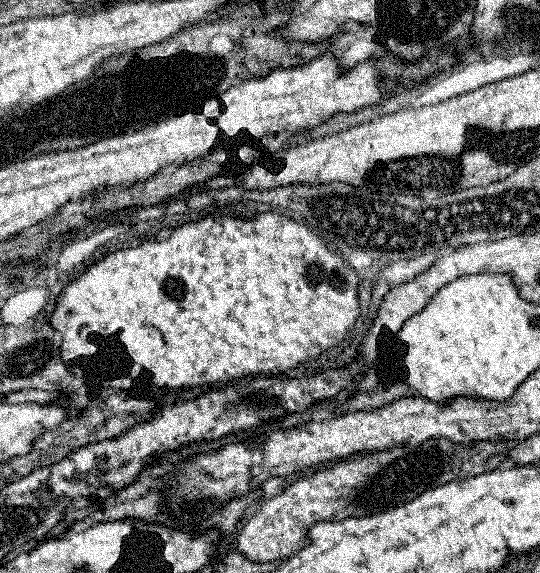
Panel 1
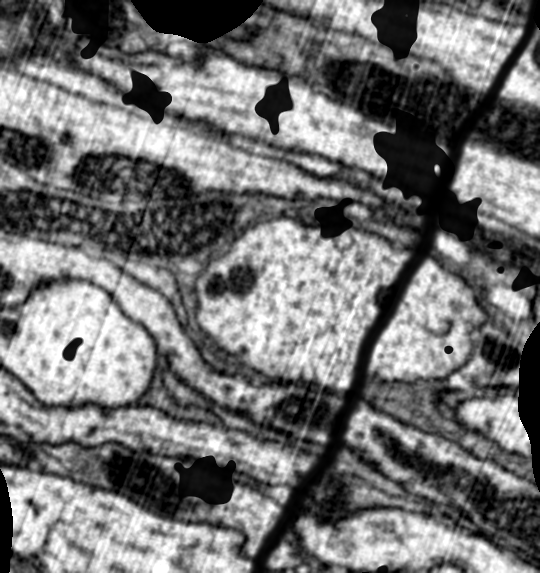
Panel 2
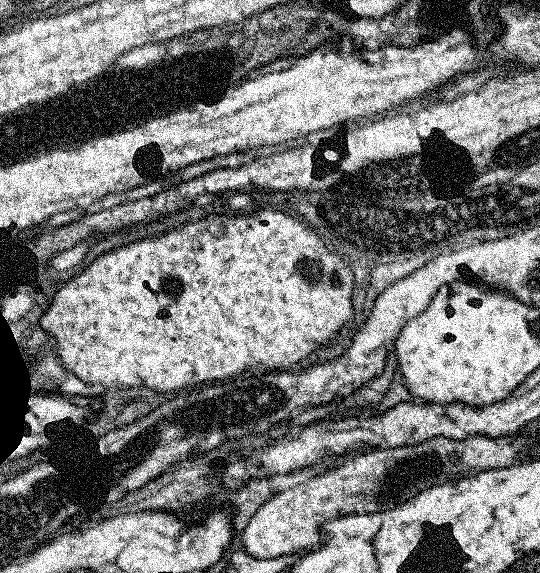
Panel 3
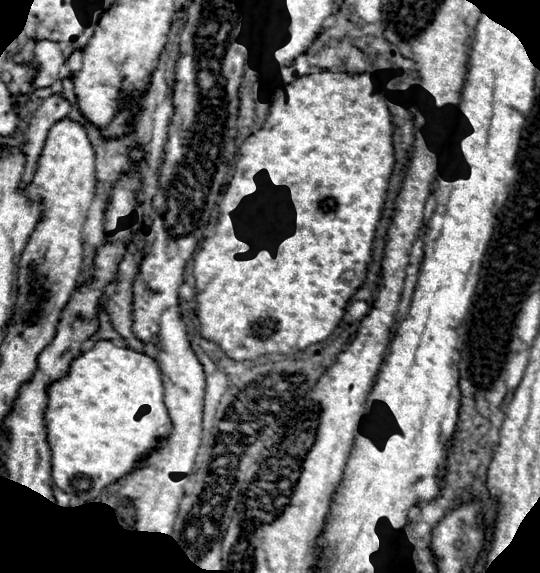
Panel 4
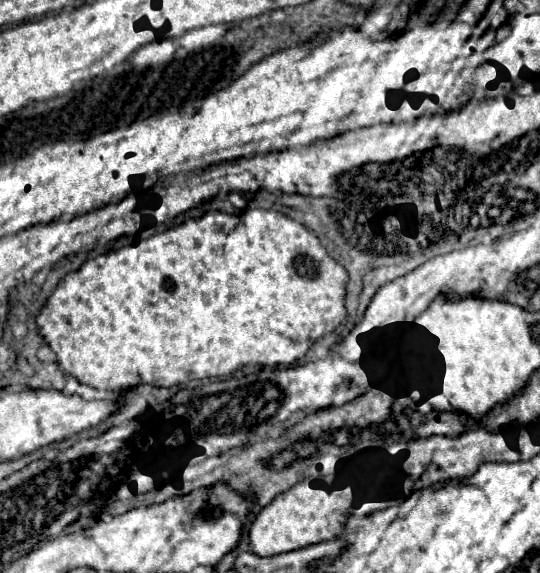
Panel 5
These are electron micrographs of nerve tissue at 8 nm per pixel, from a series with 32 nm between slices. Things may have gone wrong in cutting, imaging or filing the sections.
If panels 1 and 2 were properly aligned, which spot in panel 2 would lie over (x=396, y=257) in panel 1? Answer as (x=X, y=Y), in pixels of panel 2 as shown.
(x=151, y=261)

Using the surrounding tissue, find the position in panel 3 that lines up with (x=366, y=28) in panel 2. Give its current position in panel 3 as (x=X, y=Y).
(x=187, y=21)

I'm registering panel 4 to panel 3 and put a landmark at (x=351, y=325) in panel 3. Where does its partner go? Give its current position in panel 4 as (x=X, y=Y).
(x=192, y=331)

